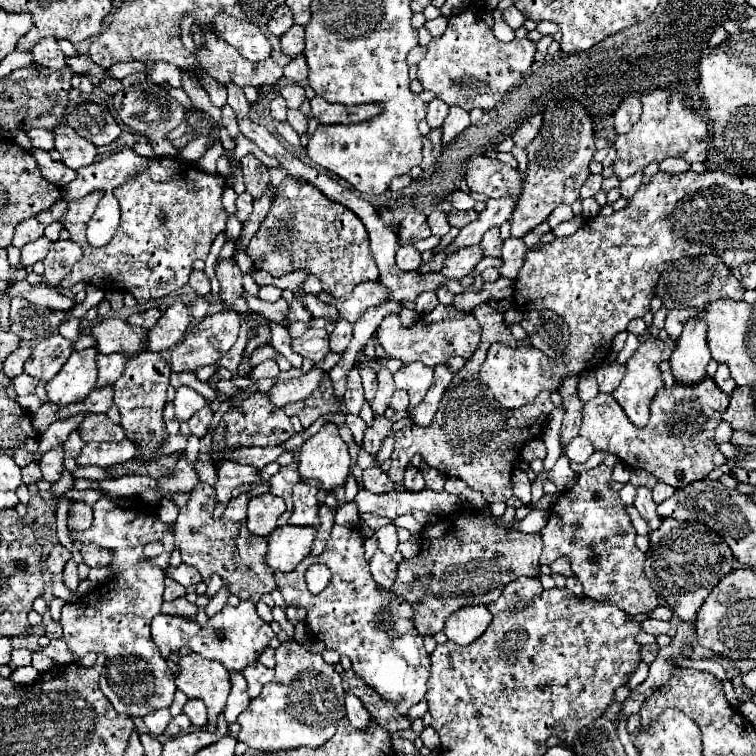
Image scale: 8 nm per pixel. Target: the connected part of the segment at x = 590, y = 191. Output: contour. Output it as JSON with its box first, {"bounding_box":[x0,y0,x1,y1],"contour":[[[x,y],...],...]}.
{"bounding_box":[581,174,603,200],"contour":[[[589,174],[589,178],[585,180],[585,184],[581,188],[581,200],[589,198],[589,196],[595,196],[595,192],[601,190],[601,182],[603,182],[601,174]]]}

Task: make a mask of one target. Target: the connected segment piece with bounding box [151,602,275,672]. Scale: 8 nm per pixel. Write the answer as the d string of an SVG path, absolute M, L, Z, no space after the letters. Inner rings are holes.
M239 602L237 608L225 606L219 614L207 618L207 626L199 626L195 618L185 616L171 616L171 614L157 614L151 622L151 636L157 644L161 656L169 656L171 652L179 650L181 646L187 646L189 650L221 662L229 672L243 672L247 666L257 664L259 654L269 646L275 632L271 626L259 618L253 602ZM221 632L223 636L219 636Z

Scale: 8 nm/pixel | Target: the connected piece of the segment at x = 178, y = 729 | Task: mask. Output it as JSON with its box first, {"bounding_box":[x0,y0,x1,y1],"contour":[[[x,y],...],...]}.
{"bounding_box":[165,714,191,738],"contour":[[[179,714],[179,716],[171,718],[171,722],[169,722],[167,730],[165,730],[165,736],[169,736],[169,738],[175,738],[175,736],[179,736],[181,732],[185,732],[189,726],[191,726],[189,718],[187,718],[185,714]]]}

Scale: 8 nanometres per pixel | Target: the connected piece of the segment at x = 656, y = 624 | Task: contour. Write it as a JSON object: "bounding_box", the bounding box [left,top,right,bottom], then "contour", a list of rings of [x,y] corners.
{"bounding_box":[641,618,671,636],"contour":[[[649,618],[649,620],[645,620],[645,622],[641,624],[641,628],[643,628],[643,632],[649,632],[649,634],[653,634],[653,636],[659,636],[659,634],[667,634],[671,626],[669,626],[669,622],[661,622],[661,620]]]}

